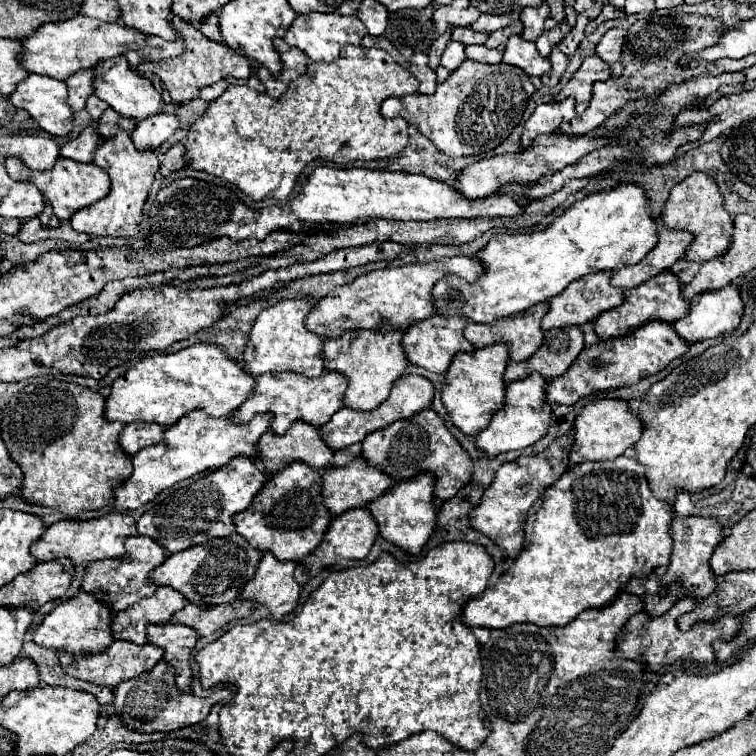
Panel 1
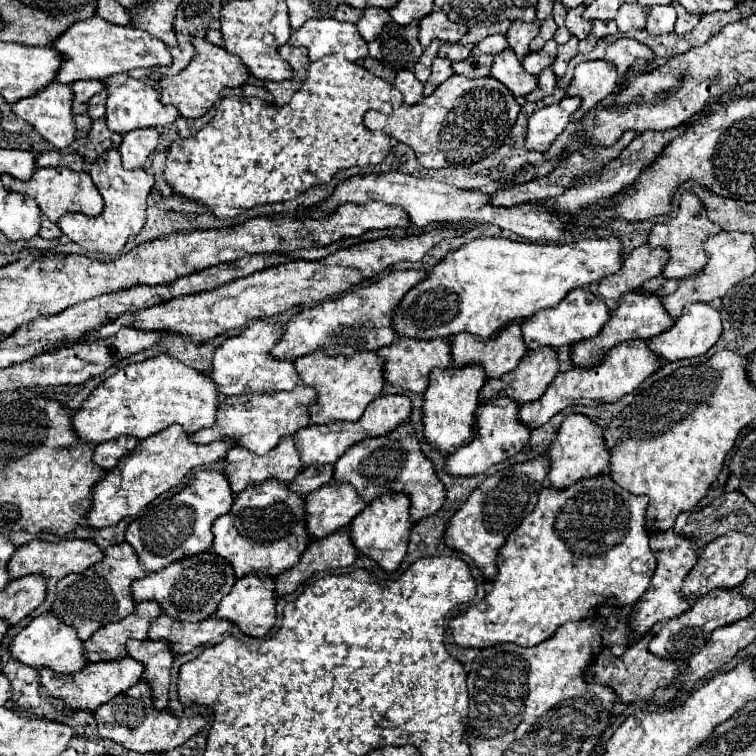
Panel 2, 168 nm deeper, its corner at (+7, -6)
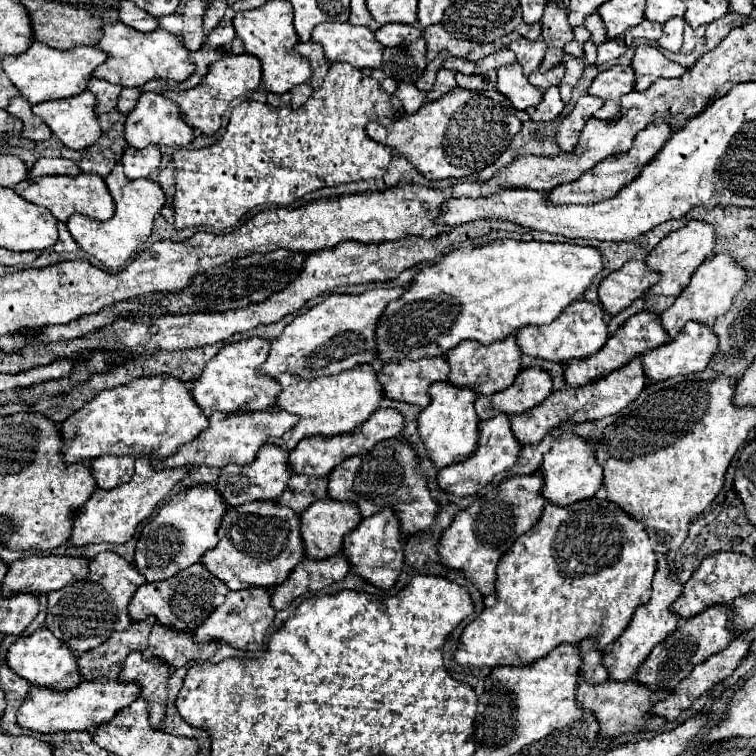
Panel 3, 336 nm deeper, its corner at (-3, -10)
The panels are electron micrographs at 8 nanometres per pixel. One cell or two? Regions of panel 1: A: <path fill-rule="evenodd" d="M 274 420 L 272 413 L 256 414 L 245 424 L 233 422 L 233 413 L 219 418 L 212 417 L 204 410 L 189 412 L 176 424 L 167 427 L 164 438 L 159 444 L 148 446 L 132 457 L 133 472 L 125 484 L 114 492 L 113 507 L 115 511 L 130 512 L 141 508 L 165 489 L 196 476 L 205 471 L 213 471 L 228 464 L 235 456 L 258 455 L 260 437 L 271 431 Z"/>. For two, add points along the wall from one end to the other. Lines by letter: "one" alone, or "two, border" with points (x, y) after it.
A: one

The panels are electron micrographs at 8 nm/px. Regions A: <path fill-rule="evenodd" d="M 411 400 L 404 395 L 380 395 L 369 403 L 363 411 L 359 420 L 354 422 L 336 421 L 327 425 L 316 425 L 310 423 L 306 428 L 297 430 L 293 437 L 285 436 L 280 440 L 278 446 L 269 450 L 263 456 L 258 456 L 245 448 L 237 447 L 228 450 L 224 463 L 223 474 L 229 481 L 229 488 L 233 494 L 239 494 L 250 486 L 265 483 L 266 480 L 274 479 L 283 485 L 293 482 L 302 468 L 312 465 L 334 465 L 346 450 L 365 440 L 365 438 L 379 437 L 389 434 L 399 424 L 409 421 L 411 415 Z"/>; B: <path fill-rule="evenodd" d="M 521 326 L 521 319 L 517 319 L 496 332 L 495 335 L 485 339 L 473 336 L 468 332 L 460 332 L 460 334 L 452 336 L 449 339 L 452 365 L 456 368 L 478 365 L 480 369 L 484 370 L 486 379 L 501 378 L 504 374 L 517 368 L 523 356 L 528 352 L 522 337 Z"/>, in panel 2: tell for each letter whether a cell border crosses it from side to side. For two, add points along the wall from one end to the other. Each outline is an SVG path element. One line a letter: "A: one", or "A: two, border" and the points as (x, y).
A: two, border (293, 437), (292, 442), (299, 454), (300, 462), (304, 466)
B: one

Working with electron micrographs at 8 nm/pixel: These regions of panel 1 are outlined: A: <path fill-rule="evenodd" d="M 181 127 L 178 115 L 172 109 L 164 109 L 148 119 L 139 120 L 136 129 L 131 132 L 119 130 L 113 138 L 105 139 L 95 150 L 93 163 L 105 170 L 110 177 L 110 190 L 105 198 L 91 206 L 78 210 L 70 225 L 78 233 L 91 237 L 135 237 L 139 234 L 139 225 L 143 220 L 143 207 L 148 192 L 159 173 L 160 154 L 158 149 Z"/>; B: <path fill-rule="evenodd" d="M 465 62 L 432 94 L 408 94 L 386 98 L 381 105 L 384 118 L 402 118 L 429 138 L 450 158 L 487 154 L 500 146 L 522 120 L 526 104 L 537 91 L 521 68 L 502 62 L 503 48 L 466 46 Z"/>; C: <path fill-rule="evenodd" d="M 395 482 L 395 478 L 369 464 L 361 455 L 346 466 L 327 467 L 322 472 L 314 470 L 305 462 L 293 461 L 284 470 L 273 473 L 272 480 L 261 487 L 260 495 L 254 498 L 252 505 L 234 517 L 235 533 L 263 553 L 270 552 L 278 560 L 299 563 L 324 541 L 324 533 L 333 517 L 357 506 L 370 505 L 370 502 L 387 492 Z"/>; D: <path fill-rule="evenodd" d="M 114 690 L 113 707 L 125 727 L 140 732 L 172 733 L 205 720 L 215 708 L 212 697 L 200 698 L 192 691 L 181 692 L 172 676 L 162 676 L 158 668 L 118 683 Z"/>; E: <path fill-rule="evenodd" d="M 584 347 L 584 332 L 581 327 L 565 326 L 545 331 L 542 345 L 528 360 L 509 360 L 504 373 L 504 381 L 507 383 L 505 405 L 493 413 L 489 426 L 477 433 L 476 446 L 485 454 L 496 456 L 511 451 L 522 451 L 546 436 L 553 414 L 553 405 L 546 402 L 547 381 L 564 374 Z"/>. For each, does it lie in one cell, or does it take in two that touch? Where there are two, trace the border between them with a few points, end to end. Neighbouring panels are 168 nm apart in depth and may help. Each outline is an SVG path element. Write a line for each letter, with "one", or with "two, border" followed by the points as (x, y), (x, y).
A: two, border (130, 134), (131, 141), (141, 150), (147, 148), (157, 150)
B: two, border (467, 59), (471, 58), (489, 64), (500, 62)
C: two, border (322, 472), (320, 475), (323, 503), (333, 516)
D: one
E: two, border (546, 381), (537, 371), (533, 371), (520, 379), (513, 379), (507, 383)

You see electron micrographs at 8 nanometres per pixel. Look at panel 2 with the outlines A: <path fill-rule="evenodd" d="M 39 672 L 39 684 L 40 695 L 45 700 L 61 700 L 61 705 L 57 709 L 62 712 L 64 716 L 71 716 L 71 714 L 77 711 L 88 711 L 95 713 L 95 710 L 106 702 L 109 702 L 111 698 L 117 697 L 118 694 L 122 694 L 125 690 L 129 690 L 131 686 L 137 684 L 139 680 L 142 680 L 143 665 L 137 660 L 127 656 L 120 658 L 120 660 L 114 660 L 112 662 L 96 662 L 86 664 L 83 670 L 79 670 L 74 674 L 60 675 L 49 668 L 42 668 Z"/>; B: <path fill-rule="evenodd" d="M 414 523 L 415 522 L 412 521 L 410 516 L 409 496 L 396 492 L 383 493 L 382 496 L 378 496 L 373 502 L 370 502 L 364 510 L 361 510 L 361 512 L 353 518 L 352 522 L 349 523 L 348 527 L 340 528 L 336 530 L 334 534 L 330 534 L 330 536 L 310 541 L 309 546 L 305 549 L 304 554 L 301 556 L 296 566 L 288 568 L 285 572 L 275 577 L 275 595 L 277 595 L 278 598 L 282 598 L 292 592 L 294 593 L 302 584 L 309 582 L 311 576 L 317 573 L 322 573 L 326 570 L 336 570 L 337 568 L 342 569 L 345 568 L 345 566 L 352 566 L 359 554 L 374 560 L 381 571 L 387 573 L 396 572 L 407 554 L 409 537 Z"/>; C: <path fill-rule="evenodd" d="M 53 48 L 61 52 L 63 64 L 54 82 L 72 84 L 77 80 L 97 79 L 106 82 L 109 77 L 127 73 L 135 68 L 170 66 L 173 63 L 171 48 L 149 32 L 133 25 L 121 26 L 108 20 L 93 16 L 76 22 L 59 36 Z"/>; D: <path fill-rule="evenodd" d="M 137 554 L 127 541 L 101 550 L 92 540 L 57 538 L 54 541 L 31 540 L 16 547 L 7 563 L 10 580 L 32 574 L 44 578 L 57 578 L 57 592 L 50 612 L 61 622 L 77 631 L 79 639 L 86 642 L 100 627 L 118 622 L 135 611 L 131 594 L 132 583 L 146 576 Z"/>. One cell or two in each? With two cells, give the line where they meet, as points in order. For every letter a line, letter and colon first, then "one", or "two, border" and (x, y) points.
A: one
B: two, border (348, 527), (350, 542), (359, 553)
C: one
D: two, border (104, 550), (99, 561), (88, 566), (82, 572), (68, 573), (59, 580)

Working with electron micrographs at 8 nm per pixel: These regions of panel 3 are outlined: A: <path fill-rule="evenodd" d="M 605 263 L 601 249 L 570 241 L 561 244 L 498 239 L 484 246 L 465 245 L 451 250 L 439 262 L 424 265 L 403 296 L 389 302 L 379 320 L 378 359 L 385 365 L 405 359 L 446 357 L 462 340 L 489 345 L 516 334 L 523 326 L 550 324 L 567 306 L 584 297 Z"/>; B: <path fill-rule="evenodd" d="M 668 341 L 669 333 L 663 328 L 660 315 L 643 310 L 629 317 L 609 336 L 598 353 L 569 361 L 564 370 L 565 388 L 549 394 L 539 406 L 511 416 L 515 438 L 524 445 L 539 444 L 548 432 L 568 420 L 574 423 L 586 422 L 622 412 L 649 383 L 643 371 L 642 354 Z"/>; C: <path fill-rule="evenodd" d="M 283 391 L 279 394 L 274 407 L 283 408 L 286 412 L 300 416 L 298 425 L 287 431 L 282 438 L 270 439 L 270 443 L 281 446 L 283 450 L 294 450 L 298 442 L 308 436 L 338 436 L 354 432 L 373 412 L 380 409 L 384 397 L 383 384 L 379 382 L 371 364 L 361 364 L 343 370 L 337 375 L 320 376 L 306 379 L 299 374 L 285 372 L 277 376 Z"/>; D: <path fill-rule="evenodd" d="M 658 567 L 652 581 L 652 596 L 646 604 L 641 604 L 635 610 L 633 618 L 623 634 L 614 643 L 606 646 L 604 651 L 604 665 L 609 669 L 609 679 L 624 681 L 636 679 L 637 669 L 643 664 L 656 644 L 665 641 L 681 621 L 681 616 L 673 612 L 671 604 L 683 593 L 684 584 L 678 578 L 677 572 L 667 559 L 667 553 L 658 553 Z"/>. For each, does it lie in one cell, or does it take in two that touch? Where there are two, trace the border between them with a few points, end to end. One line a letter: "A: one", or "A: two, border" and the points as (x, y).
A: one
B: two, border (641, 355), (635, 355), (627, 363), (598, 379), (583, 385), (567, 386)
C: one
D: one

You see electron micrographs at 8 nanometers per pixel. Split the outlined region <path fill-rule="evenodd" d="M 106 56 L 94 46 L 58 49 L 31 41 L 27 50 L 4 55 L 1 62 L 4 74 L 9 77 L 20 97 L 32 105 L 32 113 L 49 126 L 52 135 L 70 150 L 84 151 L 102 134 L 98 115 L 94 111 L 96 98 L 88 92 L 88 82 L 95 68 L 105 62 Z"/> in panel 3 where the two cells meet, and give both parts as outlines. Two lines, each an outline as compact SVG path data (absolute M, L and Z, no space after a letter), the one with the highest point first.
M31 41L27 50L17 54L7 54L1 59L4 74L12 85L31 105L50 102L88 91L92 73L105 62L107 54L94 46L76 46L70 49L50 48L38 41Z
M84 91L69 98L32 105L31 111L49 126L52 135L67 148L84 151L102 134L95 105L94 94Z

